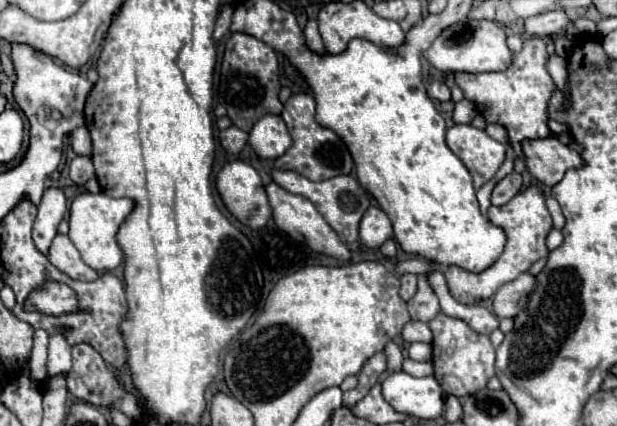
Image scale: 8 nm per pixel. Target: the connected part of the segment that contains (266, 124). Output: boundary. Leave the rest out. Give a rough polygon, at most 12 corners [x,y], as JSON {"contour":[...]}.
{"contour":[[280,115],[254,123],[248,143],[258,157],[278,159],[292,145]]}

